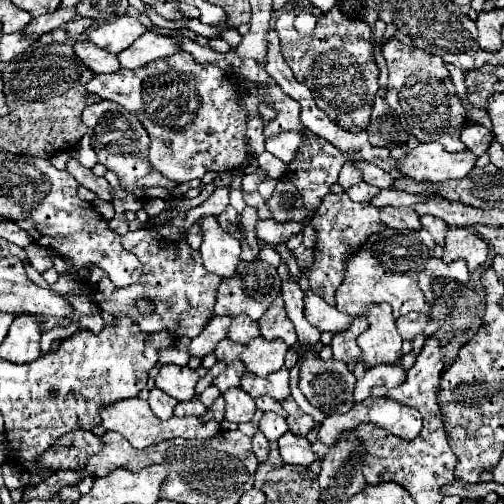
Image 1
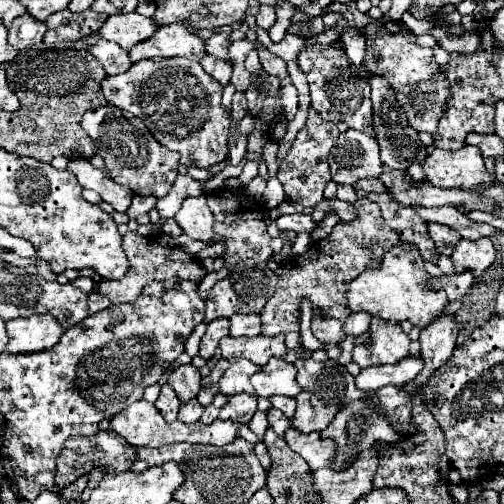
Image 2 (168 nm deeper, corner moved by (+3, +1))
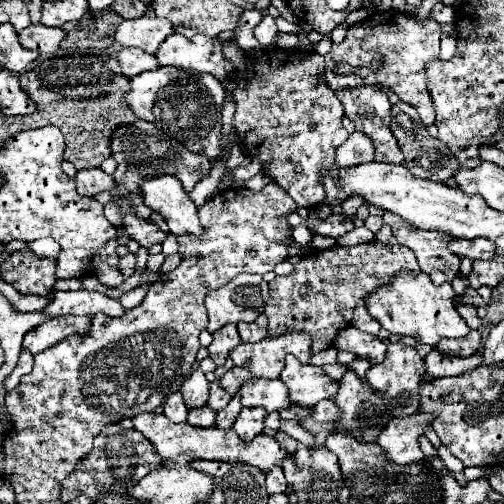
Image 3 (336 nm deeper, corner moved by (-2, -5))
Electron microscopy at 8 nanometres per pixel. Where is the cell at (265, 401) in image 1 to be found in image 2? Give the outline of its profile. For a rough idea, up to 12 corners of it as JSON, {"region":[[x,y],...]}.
{"region":[[271,398],[273,408],[287,418],[295,414],[295,398]]}

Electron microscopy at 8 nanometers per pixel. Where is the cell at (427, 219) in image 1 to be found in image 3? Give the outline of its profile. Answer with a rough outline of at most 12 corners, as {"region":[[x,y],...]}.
{"region":[[452,238],[448,250],[458,258],[490,260],[494,242]]}

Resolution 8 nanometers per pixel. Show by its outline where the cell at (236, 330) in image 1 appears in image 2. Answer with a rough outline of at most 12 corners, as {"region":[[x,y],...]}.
{"region":[[259,314],[229,318],[231,336],[261,334]]}

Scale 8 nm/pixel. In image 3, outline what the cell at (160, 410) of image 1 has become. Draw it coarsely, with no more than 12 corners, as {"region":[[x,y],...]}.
{"region":[[180,392],[164,402],[164,416],[172,422],[184,422],[188,408]]}

